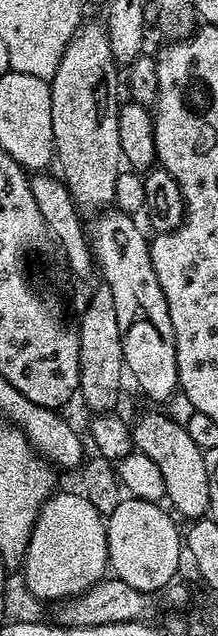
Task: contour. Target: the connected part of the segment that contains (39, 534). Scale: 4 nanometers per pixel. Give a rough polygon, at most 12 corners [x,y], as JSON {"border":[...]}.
{"border":[[51,494],[20,563],[53,604],[107,577],[104,515]]}

